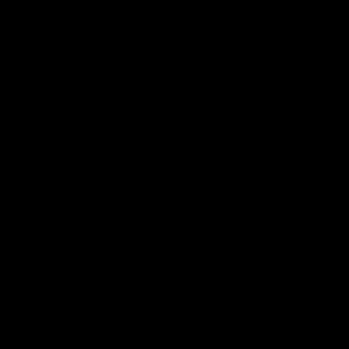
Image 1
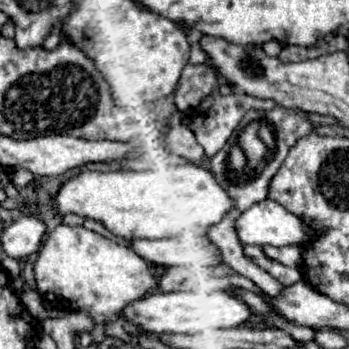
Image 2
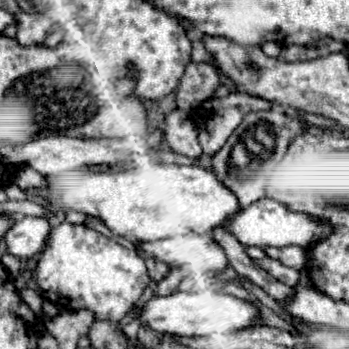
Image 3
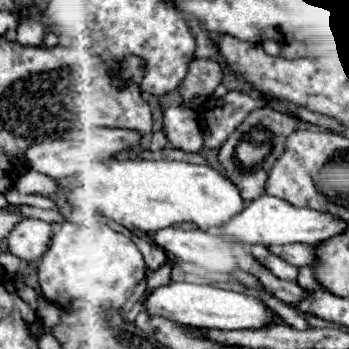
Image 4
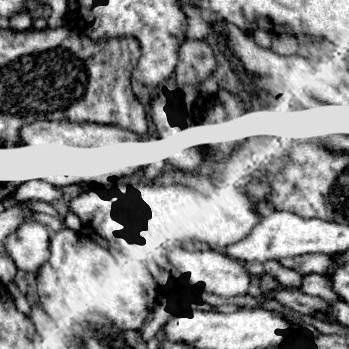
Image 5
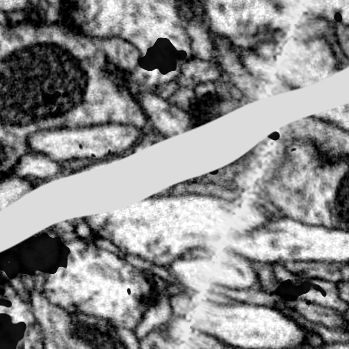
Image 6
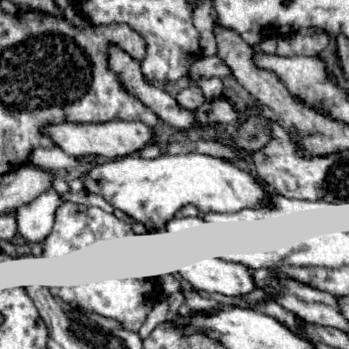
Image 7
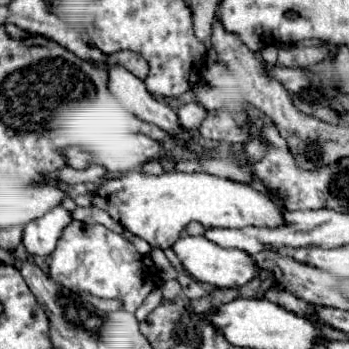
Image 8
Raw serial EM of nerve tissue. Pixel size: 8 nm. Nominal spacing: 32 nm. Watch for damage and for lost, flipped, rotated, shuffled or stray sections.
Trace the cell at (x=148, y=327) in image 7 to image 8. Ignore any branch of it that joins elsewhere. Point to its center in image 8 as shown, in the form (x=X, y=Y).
(x=151, y=303)

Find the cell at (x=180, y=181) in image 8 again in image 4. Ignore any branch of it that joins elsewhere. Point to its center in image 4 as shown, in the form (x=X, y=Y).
(x=142, y=196)

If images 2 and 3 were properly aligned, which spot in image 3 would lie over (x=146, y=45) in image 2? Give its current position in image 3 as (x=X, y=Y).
(x=147, y=45)

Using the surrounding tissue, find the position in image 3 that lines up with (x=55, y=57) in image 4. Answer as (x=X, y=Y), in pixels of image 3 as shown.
(x=56, y=55)

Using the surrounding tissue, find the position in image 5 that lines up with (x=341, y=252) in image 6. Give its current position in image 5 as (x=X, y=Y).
(x=336, y=243)

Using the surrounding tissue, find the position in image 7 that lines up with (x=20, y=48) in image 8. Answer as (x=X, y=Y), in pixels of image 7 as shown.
(x=15, y=23)

